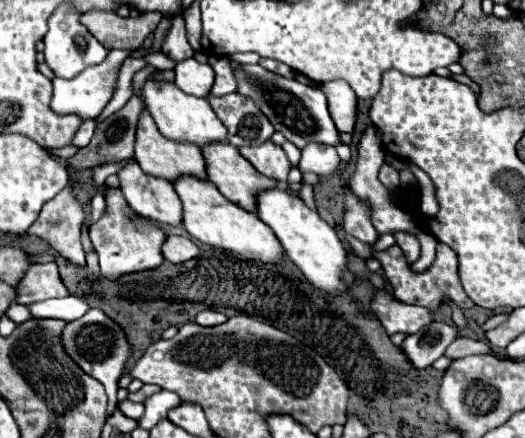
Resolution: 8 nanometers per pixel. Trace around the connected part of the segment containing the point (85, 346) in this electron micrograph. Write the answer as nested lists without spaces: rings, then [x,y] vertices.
[[[99,308],[89,310],[85,316],[81,316],[79,320],[73,320],[67,324],[65,332],[63,332],[63,342],[65,342],[65,350],[69,352],[69,356],[93,378],[97,378],[109,396],[109,414],[113,412],[115,404],[117,404],[117,388],[119,388],[119,378],[123,376],[127,362],[133,354],[131,342],[125,334],[125,330],[113,322],[105,312],[101,312]]]

